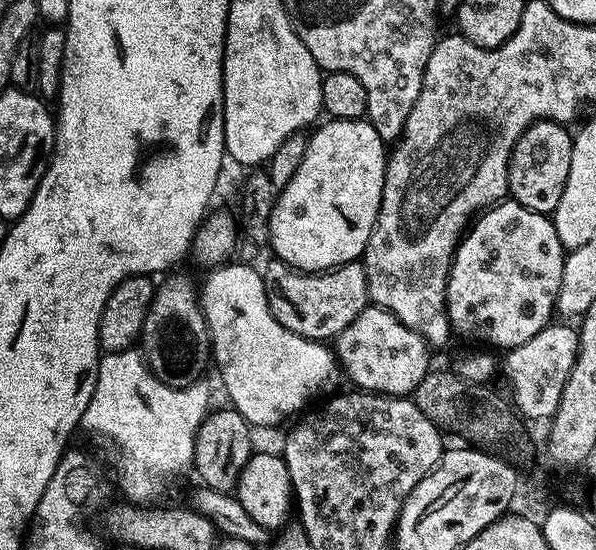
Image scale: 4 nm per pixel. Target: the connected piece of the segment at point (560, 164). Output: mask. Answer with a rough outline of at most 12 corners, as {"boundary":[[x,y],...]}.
{"boundary":[[540,120],[517,140],[510,197],[551,216],[569,176],[572,131]]}

